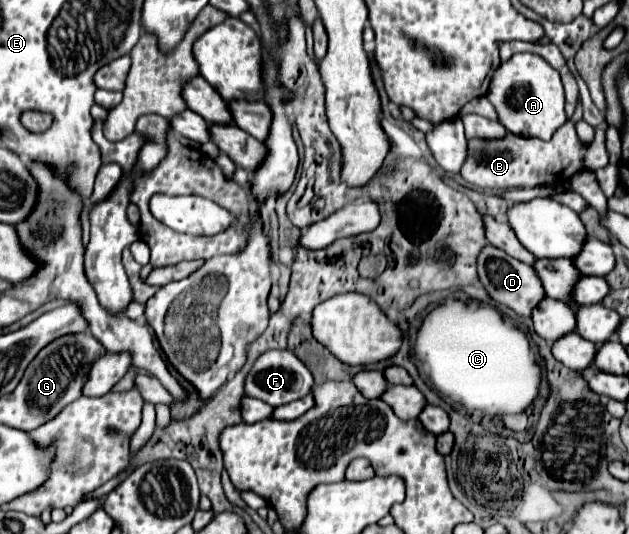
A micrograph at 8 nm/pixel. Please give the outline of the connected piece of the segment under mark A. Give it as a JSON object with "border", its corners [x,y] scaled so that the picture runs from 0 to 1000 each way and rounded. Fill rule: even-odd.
{"border":[[[817,101],[811,112],[798,116],[782,142],[773,180],[785,195],[795,228],[820,255],[874,262],[884,240],[903,225],[897,213],[897,165],[890,139],[855,101]]]}

